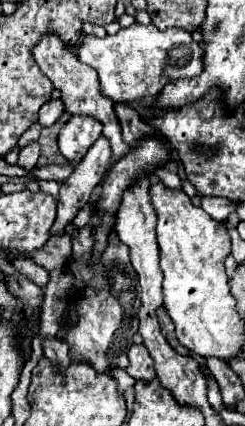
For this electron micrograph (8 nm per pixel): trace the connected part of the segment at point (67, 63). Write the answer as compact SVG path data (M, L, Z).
M44 34L36 42L36 46L32 48L32 56L34 56L34 62L40 66L42 74L46 74L50 78L50 82L54 84L54 88L58 88L62 92L62 102L66 106L66 112L84 114L84 116L92 116L92 118L100 120L104 126L102 134L110 140L114 162L118 158L122 158L128 152L128 144L122 140L120 124L118 124L118 118L114 114L114 102L110 98L104 98L100 94L100 86L96 86L96 72L90 66L84 66L74 56L72 48L68 44L64 44L56 34Z

